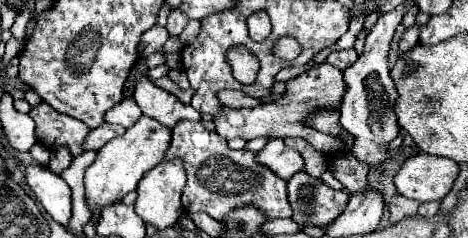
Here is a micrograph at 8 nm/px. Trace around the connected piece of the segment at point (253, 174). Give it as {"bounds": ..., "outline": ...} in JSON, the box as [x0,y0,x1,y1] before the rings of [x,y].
{"bounds":[163,121,293,221],"outline":[[[179,121],[171,129],[171,143],[163,161],[181,159],[185,165],[187,185],[181,195],[181,205],[187,213],[205,211],[221,221],[233,207],[255,205],[269,217],[291,217],[293,211],[287,201],[287,181],[279,179],[273,171],[267,171],[267,167],[257,163],[253,155],[255,153],[247,149],[229,149],[215,131],[207,131],[199,121]]]}

